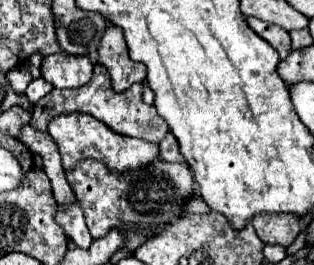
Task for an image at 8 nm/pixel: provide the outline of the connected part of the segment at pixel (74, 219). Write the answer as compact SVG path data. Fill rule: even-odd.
M73 200L69 204L57 204L55 222L63 228L63 232L67 234L67 238L73 244L77 244L79 248L89 248L91 246L93 238L87 230L85 212L83 212L83 206L79 204L79 200Z

